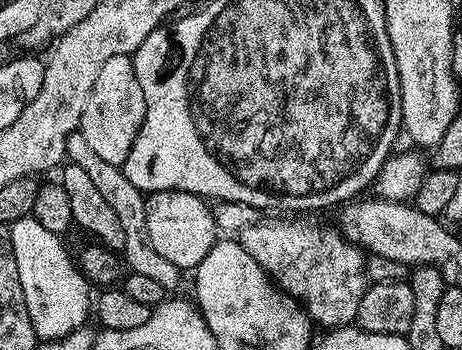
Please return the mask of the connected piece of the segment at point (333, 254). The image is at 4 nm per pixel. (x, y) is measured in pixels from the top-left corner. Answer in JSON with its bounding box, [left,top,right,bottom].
[238,218,370,330]

